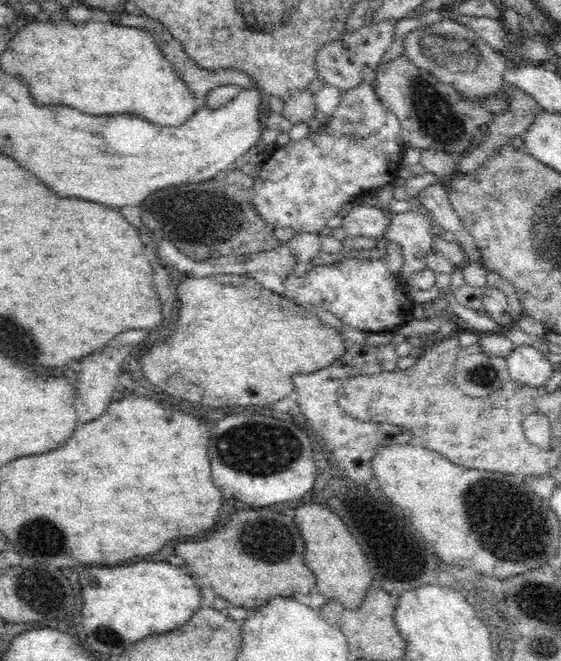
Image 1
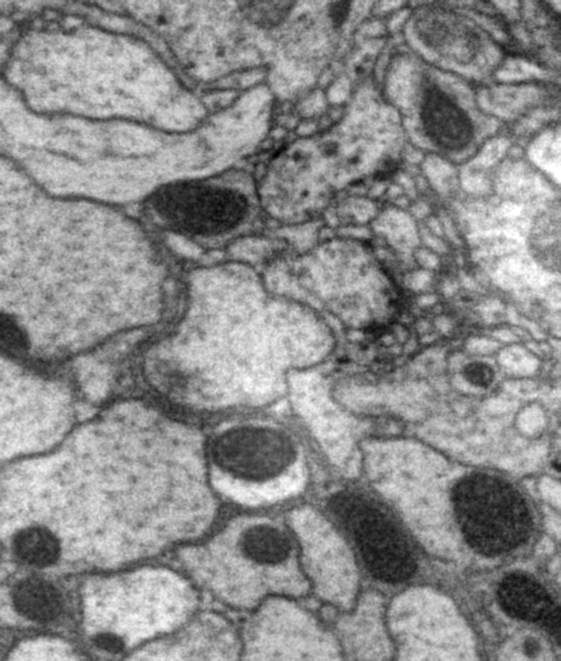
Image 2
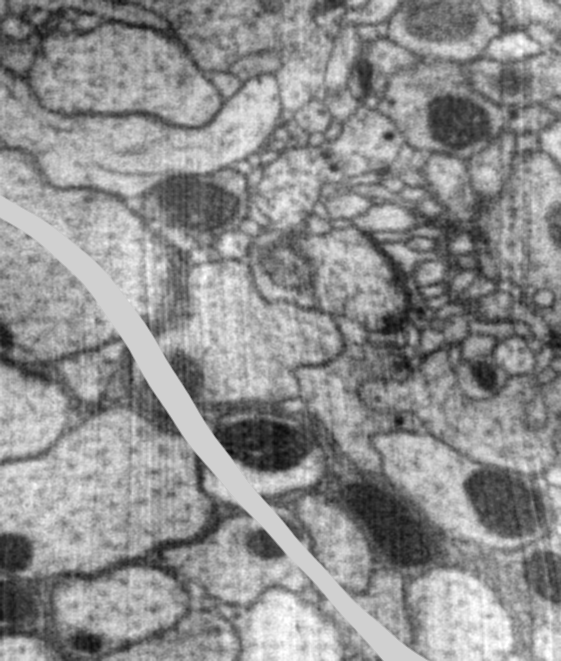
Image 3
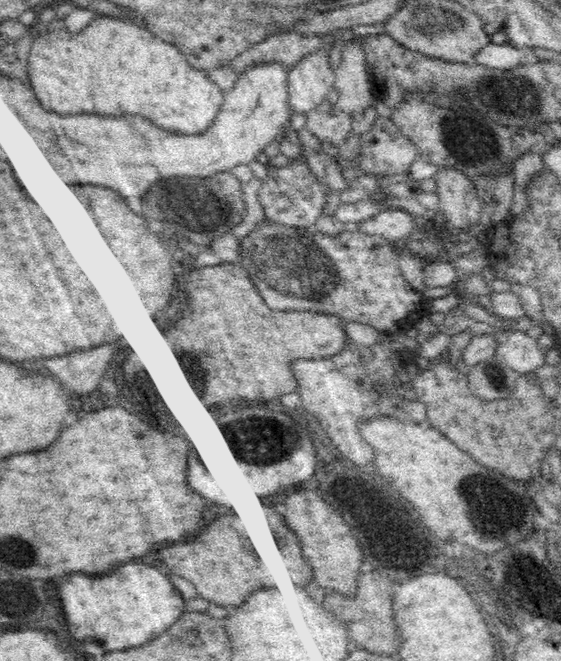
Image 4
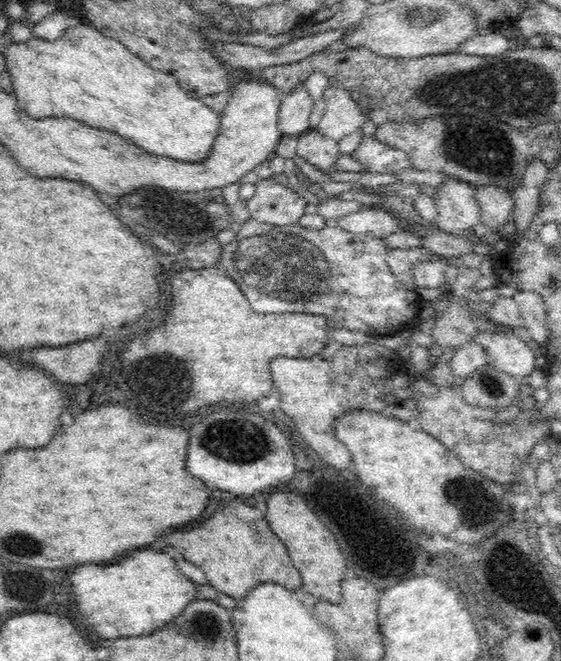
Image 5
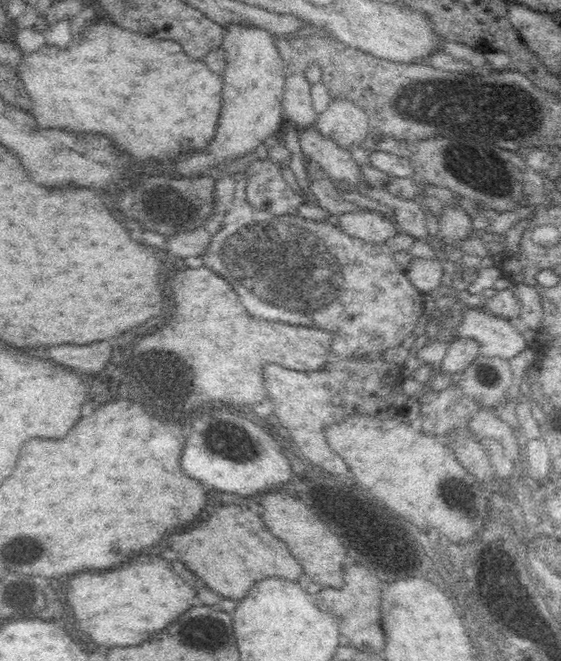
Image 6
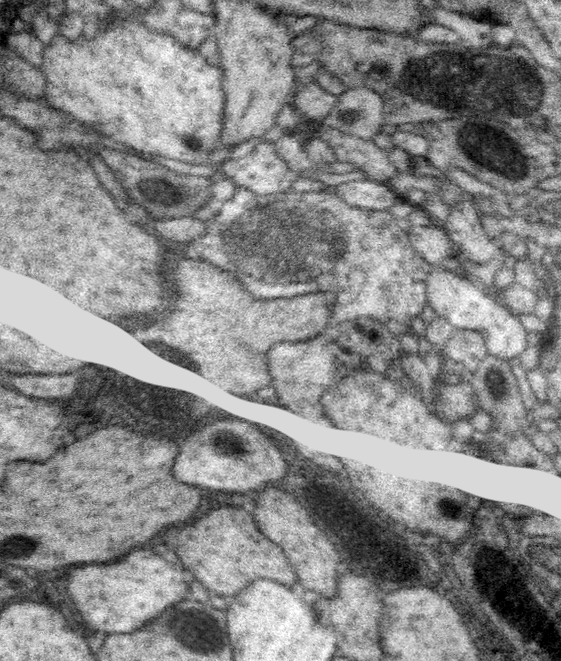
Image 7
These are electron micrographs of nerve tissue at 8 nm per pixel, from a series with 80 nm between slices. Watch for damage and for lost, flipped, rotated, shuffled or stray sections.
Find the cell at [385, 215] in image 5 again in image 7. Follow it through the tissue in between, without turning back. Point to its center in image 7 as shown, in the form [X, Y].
[372, 196]

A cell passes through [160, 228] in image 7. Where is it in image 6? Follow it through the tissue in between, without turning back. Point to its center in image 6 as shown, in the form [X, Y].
[183, 245]

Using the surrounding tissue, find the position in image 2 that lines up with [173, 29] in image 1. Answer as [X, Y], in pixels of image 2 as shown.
[173, 41]

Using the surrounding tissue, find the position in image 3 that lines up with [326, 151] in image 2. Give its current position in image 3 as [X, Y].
[321, 154]

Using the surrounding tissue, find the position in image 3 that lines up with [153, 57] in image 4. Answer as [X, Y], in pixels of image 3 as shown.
[162, 59]

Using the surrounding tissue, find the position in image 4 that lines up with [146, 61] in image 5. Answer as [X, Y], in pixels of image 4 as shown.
[159, 37]

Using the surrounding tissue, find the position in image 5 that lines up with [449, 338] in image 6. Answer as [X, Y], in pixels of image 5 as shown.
[451, 342]

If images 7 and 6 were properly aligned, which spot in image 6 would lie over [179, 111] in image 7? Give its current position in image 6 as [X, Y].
[180, 117]

